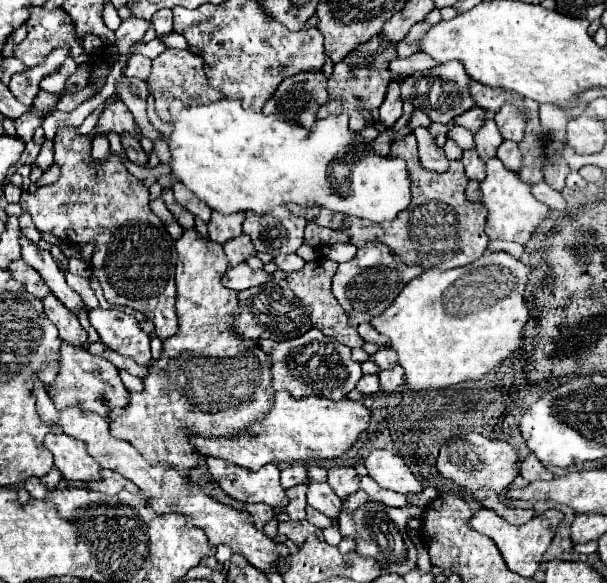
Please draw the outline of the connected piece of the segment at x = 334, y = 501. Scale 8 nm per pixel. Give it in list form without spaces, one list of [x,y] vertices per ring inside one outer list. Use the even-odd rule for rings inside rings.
[[[308,483],[308,505],[318,509],[320,513],[328,515],[330,519],[336,519],[340,513],[340,497],[334,495],[332,487],[328,483]]]

